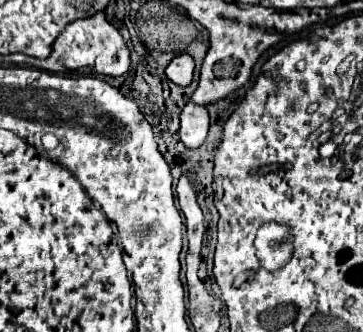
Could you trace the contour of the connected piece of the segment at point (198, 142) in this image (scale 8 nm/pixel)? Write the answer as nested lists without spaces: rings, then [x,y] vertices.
[[[188,102],[182,112],[180,112],[180,140],[188,146],[188,148],[198,148],[202,146],[202,142],[208,136],[208,126],[210,126],[210,118],[204,106],[198,106],[194,102]]]

